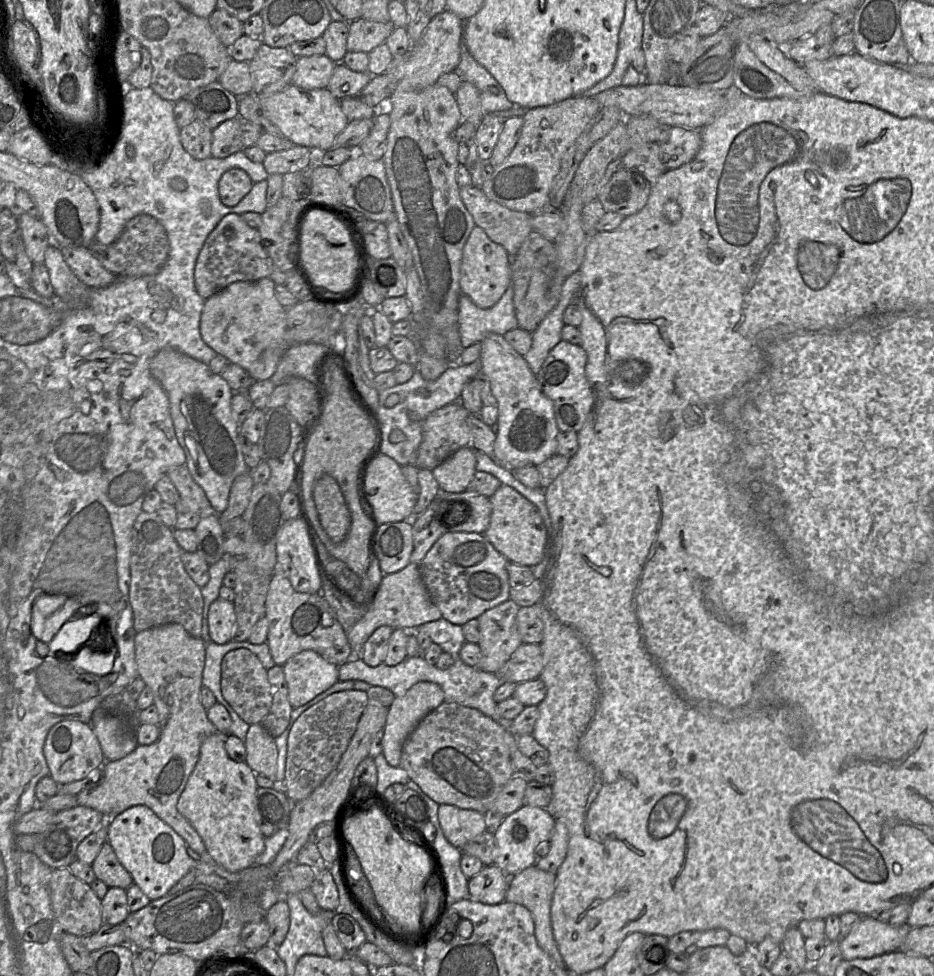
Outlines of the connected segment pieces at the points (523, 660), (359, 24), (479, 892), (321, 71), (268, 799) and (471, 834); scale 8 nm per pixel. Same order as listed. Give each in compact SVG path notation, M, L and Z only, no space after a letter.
M527 643L521 644L496 674L502 681L518 685L539 678L542 668L543 658L540 645Z
M358 18L349 22L347 51L369 53L378 45L385 43L394 27L389 22L376 22Z
M495 864L485 865L478 874L468 879L470 898L488 905L503 902L506 900L509 878Z
M325 54L297 57L291 84L304 89L326 89L335 65Z
M263 787L257 788L256 798L264 838L274 835L278 830L288 829L290 812L297 801L289 799L283 792Z
M442 804L438 808L438 819L446 839L461 848L487 830L489 815Z

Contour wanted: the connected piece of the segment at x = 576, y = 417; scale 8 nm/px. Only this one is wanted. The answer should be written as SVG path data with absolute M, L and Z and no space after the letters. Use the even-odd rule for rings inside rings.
M561 340L548 354L538 375L543 394L552 401L559 431L579 432L594 404L594 394L586 376L586 351Z

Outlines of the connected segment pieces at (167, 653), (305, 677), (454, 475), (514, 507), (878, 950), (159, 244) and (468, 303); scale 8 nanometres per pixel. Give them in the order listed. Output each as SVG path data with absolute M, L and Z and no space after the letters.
M179 623L164 624L136 634L138 677L153 692L153 705L159 715L159 738L150 745L138 745L122 759L106 761L101 767L100 780L76 794L79 806L92 808L106 819L112 819L132 806L147 806L199 855L208 853L204 842L178 812L177 802L199 759L203 740L218 732L200 700L205 655L206 642L189 634Z
M303 650L290 657L282 666L288 687L288 700L293 708L300 707L339 681L339 666L329 663L313 650Z
M462 447L432 469L439 488L447 492L464 492L476 472L476 455L472 447Z
M501 485L490 497L492 514L484 536L509 562L532 567L547 555L547 530L536 506L517 490Z
M862 916L850 930L849 934L839 941L843 960L865 959L900 950L911 928L892 926L880 921L877 916Z
M139 214L125 224L114 243L103 245L94 240L88 249L106 270L117 277L142 277L157 274L161 270L168 259L170 244L165 229L154 217Z
M513 286L507 288L499 302L491 308L482 309L466 295L461 294L458 306L458 330L463 348L474 343L481 343L489 333L504 335L506 332L519 328L513 304Z

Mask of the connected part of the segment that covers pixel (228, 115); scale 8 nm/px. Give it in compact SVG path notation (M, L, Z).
M218 81L191 91L183 99L193 104L195 119L203 122L211 130L224 121L239 117L238 97Z

